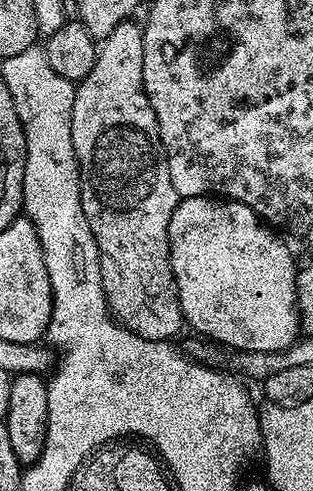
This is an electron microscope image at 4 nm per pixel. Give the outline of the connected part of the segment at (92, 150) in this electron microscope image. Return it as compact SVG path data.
M136 21L120 22L113 31L100 43L95 68L87 72L80 82L76 83L75 104L71 108L71 140L75 144L75 156L81 169L81 203L83 204L83 216L87 216L87 224L93 233L93 239L97 245L97 253L101 255L101 279L103 280L103 292L109 305L109 312L116 318L117 323L126 326L135 336L143 336L147 340L156 342L168 342L176 339L176 334L183 330L183 319L181 316L181 305L177 295L175 276L171 272L171 260L169 259L169 221L171 212L175 212L178 204L175 184L171 184L171 168L167 164L165 149L159 136L157 117L151 108L151 100L145 95L143 84L143 36L144 29L136 26Z

